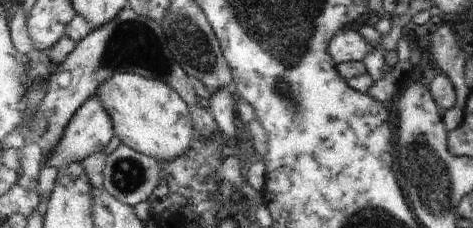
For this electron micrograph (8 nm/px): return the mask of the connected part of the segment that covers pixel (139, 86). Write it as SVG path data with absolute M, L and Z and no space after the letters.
M115 73L103 81L95 96L109 115L110 124L123 144L157 161L170 161L181 156L195 133L187 103L168 84L141 75Z

